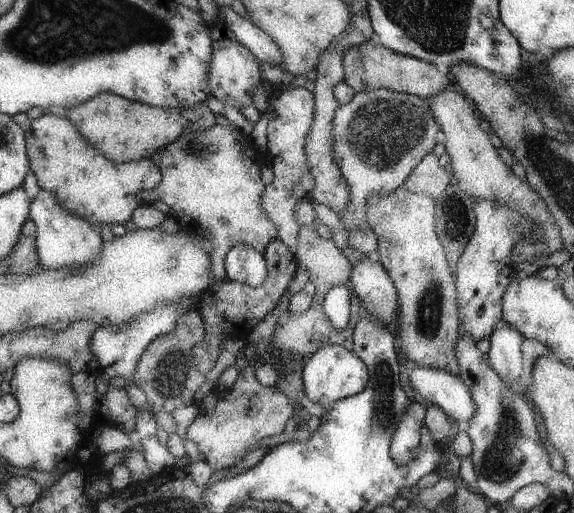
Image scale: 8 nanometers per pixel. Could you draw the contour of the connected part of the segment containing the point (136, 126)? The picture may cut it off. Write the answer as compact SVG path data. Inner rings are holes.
M103 92L68 110L67 116L104 154L117 163L150 159L161 148L168 147L187 128L206 130L216 126L216 116L206 102L194 108L162 108L128 100L125 96Z

